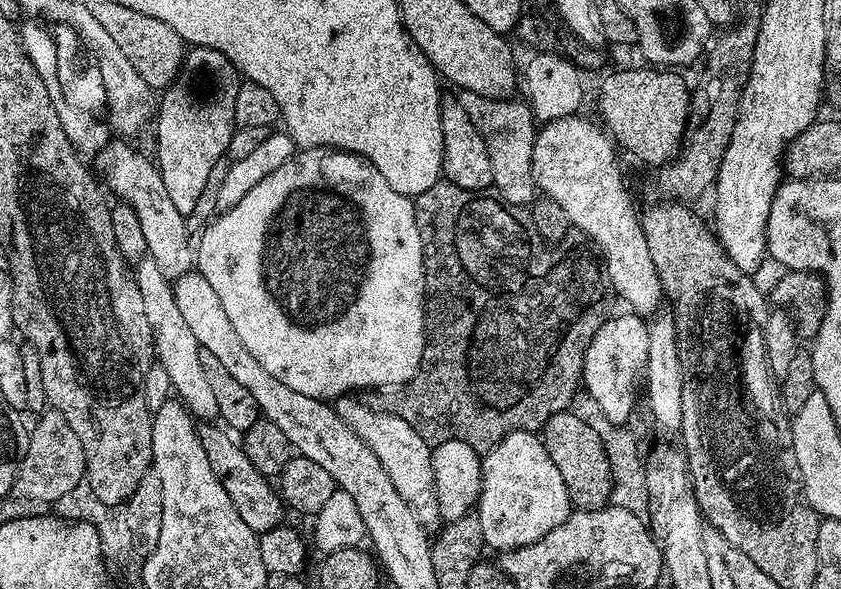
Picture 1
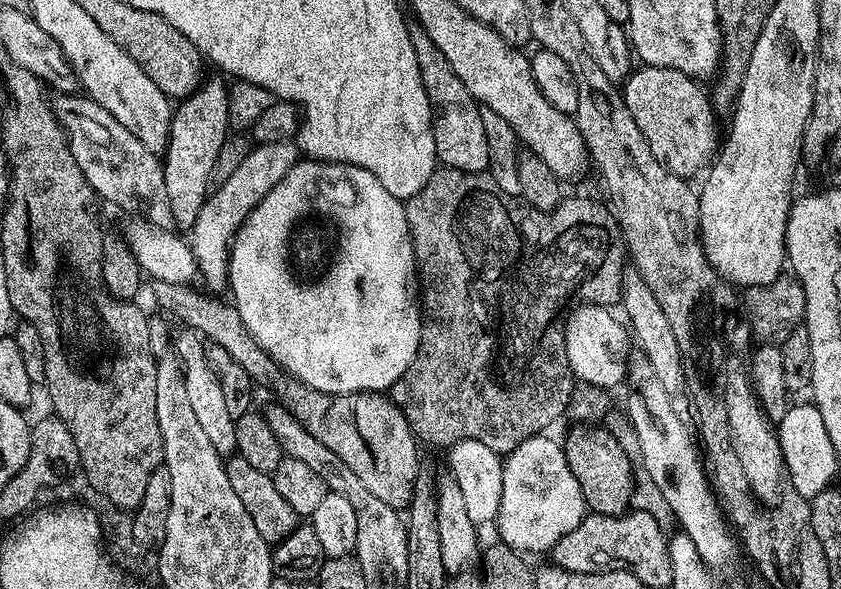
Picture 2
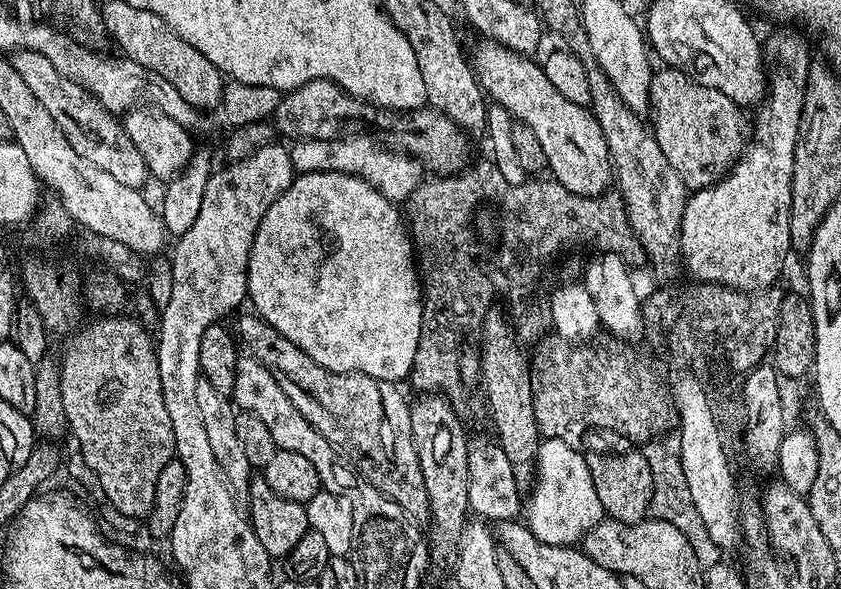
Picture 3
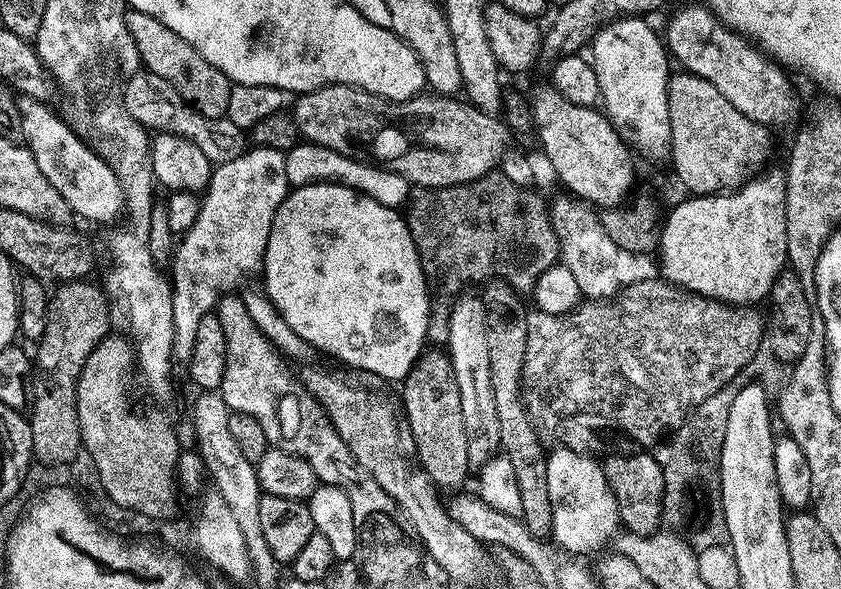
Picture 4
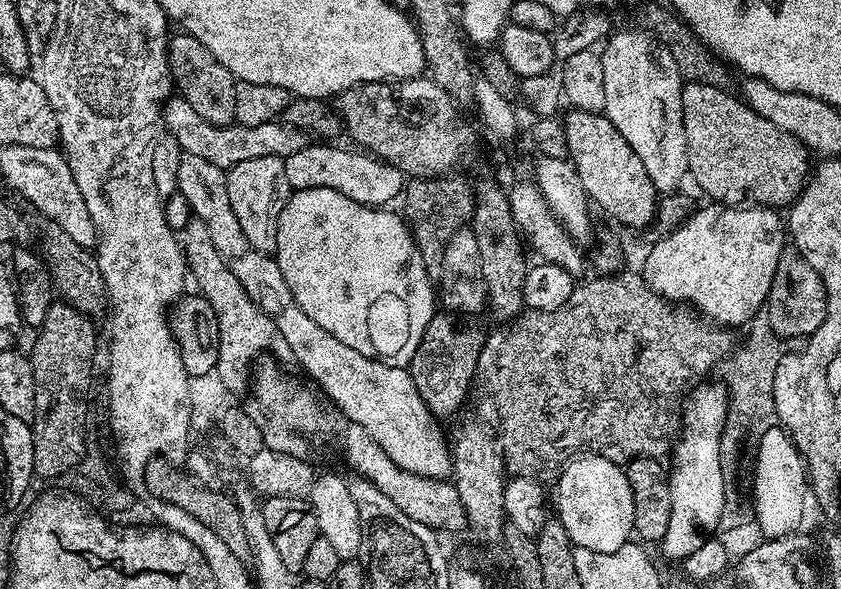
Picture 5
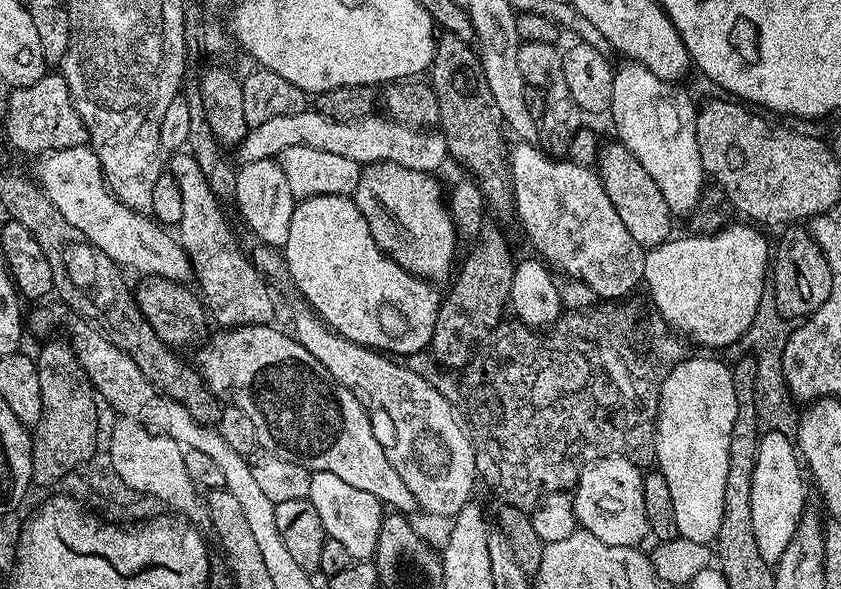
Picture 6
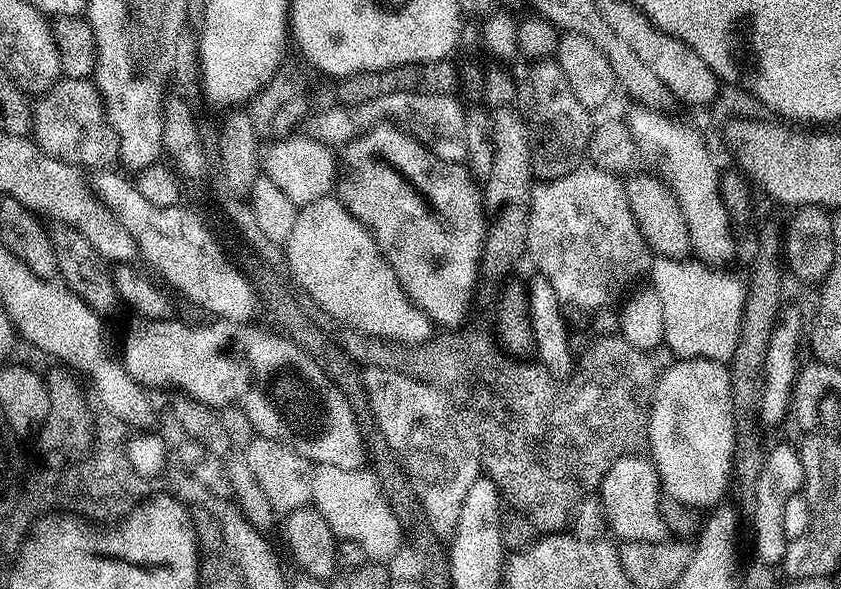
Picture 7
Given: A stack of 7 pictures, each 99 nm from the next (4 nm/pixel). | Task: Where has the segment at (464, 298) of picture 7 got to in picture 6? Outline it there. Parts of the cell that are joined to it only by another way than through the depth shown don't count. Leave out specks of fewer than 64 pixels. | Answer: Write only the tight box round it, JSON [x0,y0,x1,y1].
[354,164,458,282]

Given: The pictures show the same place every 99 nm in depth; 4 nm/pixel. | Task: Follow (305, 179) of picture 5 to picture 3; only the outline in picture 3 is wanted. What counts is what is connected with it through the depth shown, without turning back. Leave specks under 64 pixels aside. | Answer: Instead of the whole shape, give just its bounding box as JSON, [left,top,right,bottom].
[291,136,422,202]

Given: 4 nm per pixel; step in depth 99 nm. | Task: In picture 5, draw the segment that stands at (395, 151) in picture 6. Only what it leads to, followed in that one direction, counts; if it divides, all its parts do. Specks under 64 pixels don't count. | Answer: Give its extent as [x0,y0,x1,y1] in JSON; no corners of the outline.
[162,94,310,169]

